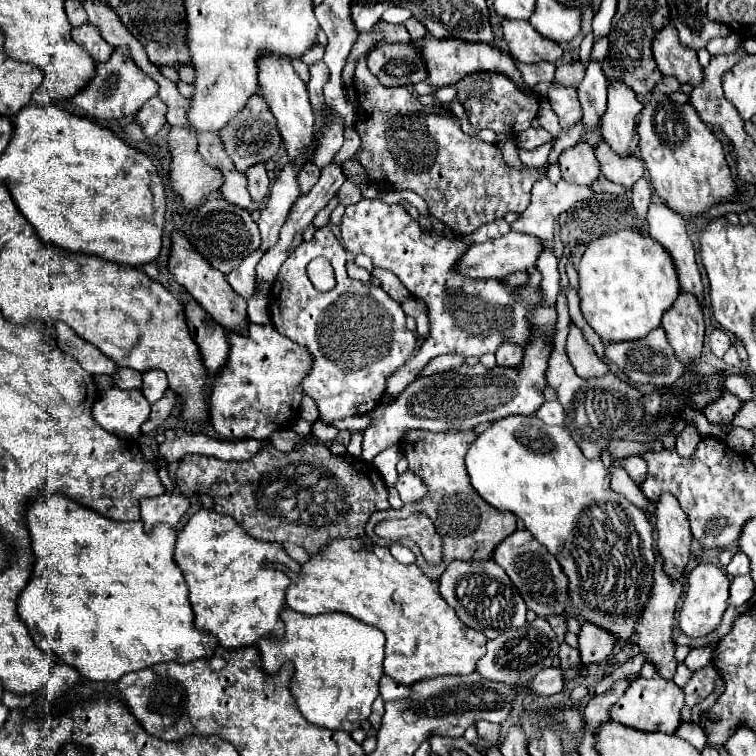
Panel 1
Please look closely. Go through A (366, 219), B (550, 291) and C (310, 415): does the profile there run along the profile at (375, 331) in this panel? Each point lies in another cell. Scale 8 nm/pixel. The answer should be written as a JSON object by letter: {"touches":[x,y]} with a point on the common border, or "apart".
{"A":{"touches":[394,372]},"B":{"touches":[374,408]},"C":{"touches":[314,403]}}

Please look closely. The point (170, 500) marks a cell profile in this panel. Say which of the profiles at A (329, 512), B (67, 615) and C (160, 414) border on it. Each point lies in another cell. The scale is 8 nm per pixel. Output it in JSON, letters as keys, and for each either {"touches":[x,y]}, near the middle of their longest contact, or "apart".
{"A":{"touches":[182,494]},"B":{"touches":[154,526]},"C":"apart"}

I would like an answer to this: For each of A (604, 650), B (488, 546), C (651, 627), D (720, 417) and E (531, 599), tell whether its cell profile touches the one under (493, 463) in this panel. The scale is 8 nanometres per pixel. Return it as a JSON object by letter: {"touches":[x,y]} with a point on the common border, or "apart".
{"A":{"touches":[605,630]},"B":{"touches":[474,488]},"C":{"touches":[650,590]},"D":"apart","E":{"touches":[556,559]}}

